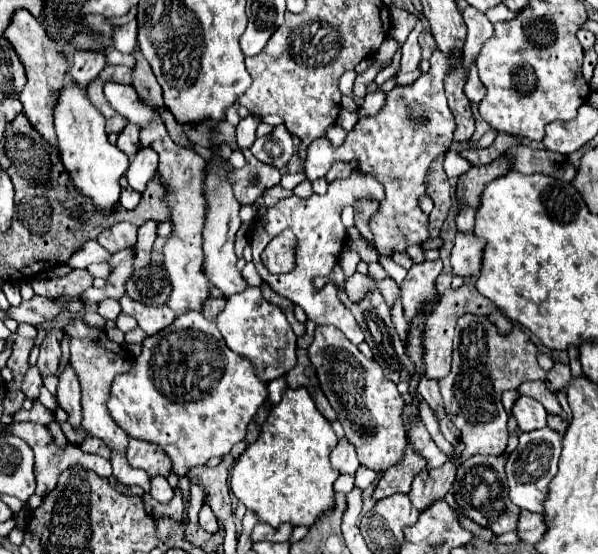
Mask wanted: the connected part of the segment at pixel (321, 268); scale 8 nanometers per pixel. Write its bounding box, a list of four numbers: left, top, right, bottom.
[250,171,384,345]

